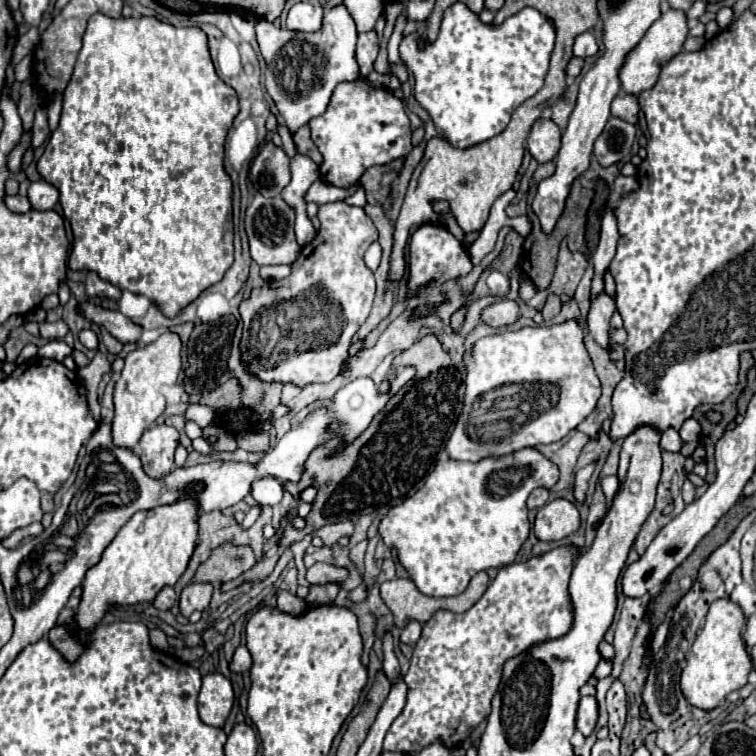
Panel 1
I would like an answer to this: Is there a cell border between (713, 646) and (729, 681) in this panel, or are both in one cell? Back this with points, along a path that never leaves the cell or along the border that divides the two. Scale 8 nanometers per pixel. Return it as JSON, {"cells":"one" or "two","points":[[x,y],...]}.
{"cells":"one","points":[[716,665]]}

